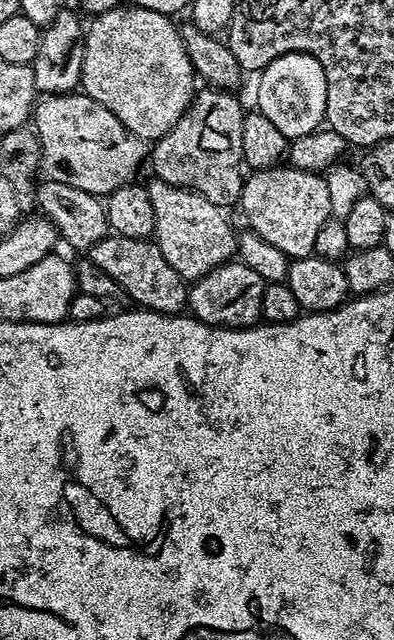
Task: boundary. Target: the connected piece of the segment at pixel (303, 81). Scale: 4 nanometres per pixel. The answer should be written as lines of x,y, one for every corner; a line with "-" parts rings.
303,52
284,54
273,60
268,67
262,69
257,80
257,111
263,112
280,129
280,134
293,138
312,134
323,127
326,118
326,79
324,78
324,66
320,66
320,62
316,62
316,58
312,58

